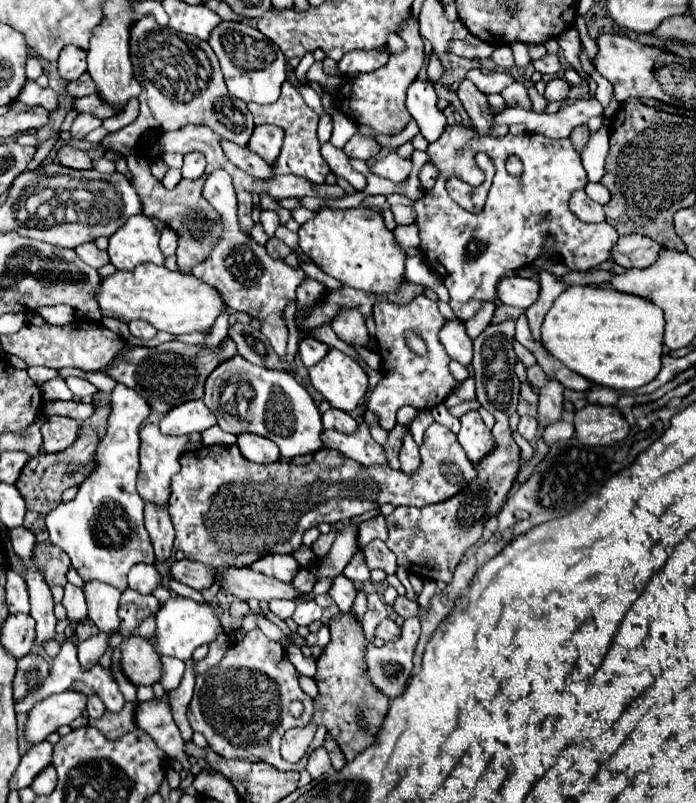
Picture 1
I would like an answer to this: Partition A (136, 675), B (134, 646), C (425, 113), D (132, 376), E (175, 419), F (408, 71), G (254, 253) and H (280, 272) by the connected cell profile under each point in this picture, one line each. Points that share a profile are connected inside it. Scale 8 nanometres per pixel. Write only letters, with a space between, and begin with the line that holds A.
A B
C
D
E
F
G H

